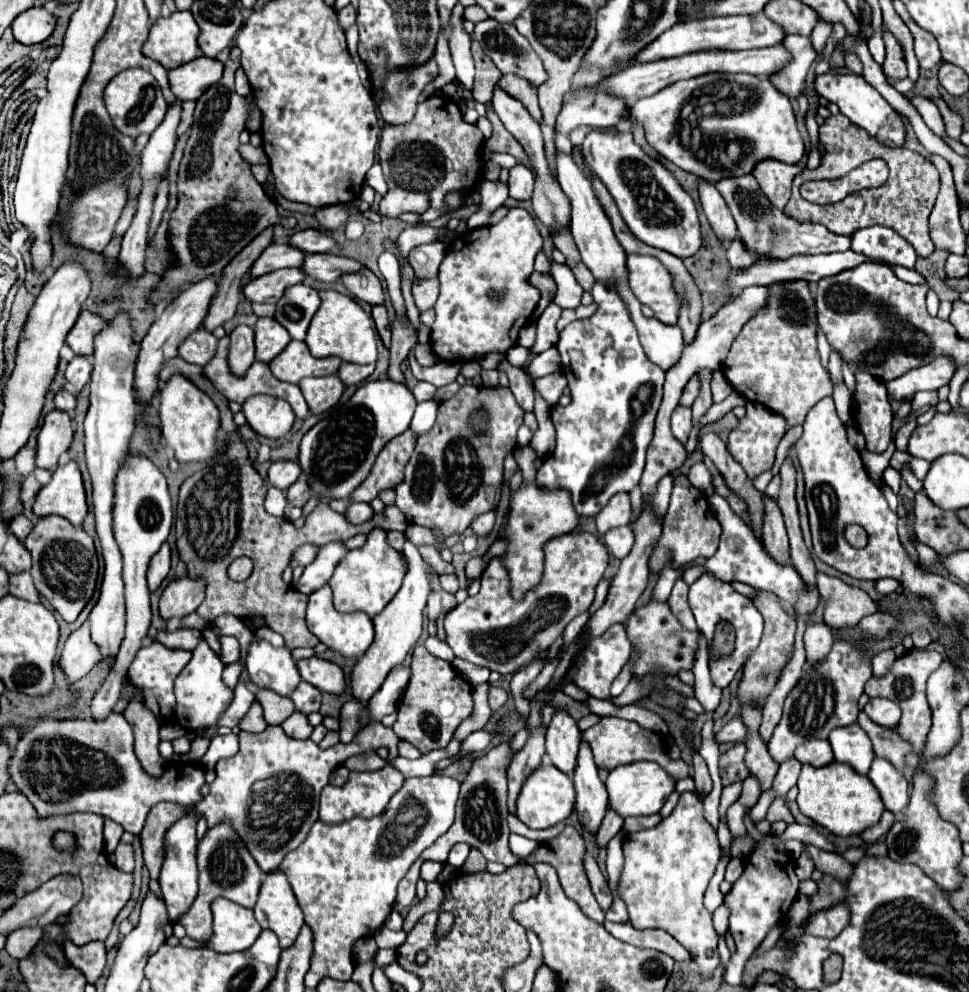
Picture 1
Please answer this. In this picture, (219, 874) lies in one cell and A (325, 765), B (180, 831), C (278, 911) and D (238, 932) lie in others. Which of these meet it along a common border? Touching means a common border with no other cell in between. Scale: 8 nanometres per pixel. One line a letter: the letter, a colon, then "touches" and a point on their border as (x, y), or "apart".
A: touches (242, 842)
B: touches (197, 883)
C: touches (259, 891)
D: touches (212, 915)

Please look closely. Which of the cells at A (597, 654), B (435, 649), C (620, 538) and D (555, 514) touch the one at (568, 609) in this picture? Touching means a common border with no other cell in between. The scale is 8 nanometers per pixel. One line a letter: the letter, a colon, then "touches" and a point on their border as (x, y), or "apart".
A: apart
B: touches (451, 648)
C: touches (605, 546)
D: touches (542, 573)

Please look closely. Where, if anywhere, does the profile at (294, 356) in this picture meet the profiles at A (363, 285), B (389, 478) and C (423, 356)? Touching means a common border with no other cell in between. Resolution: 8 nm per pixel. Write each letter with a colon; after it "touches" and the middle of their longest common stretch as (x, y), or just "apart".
A: apart
B: apart
C: apart

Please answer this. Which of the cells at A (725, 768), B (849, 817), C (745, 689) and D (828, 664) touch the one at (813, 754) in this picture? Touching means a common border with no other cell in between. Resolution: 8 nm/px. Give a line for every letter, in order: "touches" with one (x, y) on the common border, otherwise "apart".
A: apart
B: touches (817, 766)
C: apart
D: touches (807, 740)

